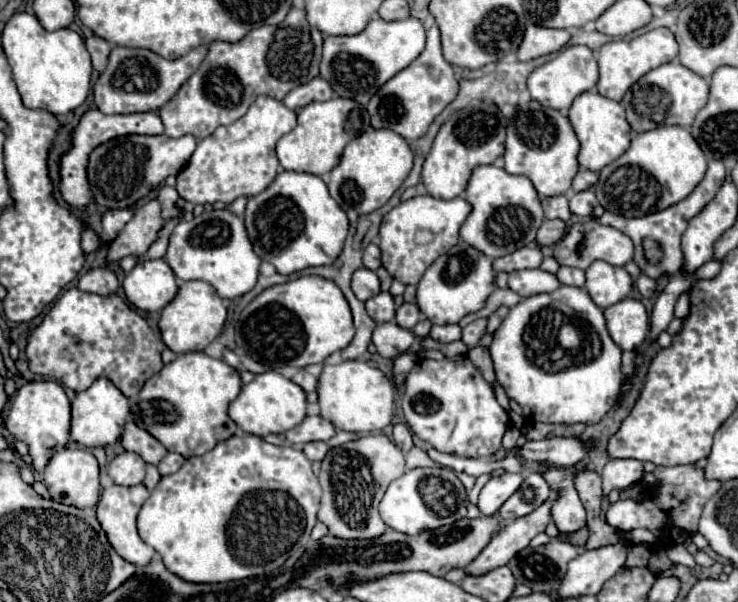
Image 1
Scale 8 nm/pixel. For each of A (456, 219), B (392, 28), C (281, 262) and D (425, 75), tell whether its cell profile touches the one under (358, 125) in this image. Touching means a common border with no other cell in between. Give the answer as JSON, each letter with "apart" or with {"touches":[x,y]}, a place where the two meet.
{"A":"apart","B":{"touches":[350,98]},"C":{"touches":[302,172]},"D":{"touches":[369,116]}}

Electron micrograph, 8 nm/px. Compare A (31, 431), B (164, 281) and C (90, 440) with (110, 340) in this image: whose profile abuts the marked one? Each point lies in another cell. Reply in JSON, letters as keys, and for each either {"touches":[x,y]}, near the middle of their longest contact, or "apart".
{"A":{"touches":[58,381]},"B":{"touches":[131,305]},"C":{"touches":[110,382]}}

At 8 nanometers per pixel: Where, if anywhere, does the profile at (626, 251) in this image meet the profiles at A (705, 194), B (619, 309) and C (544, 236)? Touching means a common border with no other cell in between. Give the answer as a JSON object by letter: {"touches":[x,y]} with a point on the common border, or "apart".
{"A":{"touches":[622,232]},"B":"apart","C":{"touches":[562,237]}}

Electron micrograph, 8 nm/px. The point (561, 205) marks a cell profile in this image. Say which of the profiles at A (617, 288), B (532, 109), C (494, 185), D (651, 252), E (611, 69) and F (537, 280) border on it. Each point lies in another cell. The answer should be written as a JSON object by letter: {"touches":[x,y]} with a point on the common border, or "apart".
{"A":"apart","B":{"touches":[554,195]},"C":{"touches":[542,207]},"D":"apart","E":"apart","F":"apart"}

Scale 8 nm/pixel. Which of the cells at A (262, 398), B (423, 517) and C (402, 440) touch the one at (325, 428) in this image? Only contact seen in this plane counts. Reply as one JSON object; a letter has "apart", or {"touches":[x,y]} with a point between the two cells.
{"A":{"touches":[294,426]},"B":"apart","C":"apart"}

